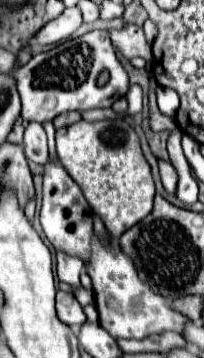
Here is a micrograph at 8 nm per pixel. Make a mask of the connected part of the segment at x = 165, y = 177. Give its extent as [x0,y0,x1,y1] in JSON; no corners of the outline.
[158,161,178,195]

